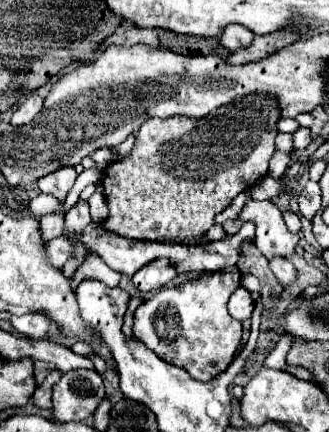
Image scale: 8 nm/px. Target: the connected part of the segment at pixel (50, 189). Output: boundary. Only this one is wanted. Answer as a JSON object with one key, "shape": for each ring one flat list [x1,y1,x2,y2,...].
{"shape":[[65,166,65,168,61,168,61,170,55,170,55,172,39,178,37,188,39,188,43,194,51,194,51,196,55,196,59,202,63,202,65,196,67,196,67,192,69,192,69,188,71,188,73,182,75,182,75,178,77,178,75,168]]}

